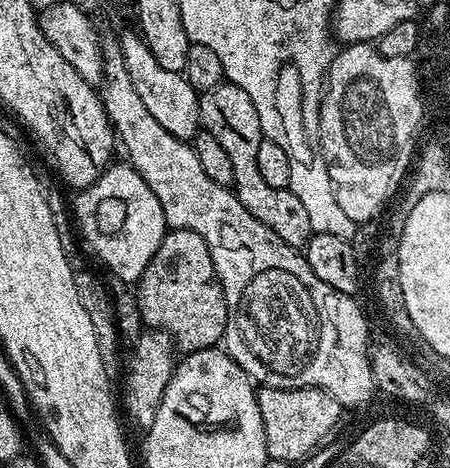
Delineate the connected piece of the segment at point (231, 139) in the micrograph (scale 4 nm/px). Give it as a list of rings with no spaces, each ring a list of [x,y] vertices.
[[[223,82],[216,85],[214,89],[208,89],[199,95],[198,119],[201,127],[208,134],[212,134],[212,138],[216,138],[216,142],[220,142],[220,147],[228,153],[228,162],[232,162],[232,178],[234,179],[232,191],[244,206],[244,210],[248,210],[248,214],[252,214],[256,222],[264,222],[264,226],[268,226],[268,230],[272,230],[272,234],[276,234],[276,238],[280,238],[288,246],[299,250],[305,249],[312,235],[312,225],[308,223],[308,214],[304,211],[303,204],[298,201],[296,194],[290,192],[289,188],[268,186],[268,182],[264,182],[260,169],[256,166],[260,142],[264,137],[260,126],[260,114],[256,114],[256,106],[252,106],[252,98],[248,98],[248,94],[244,94],[240,86]]]

